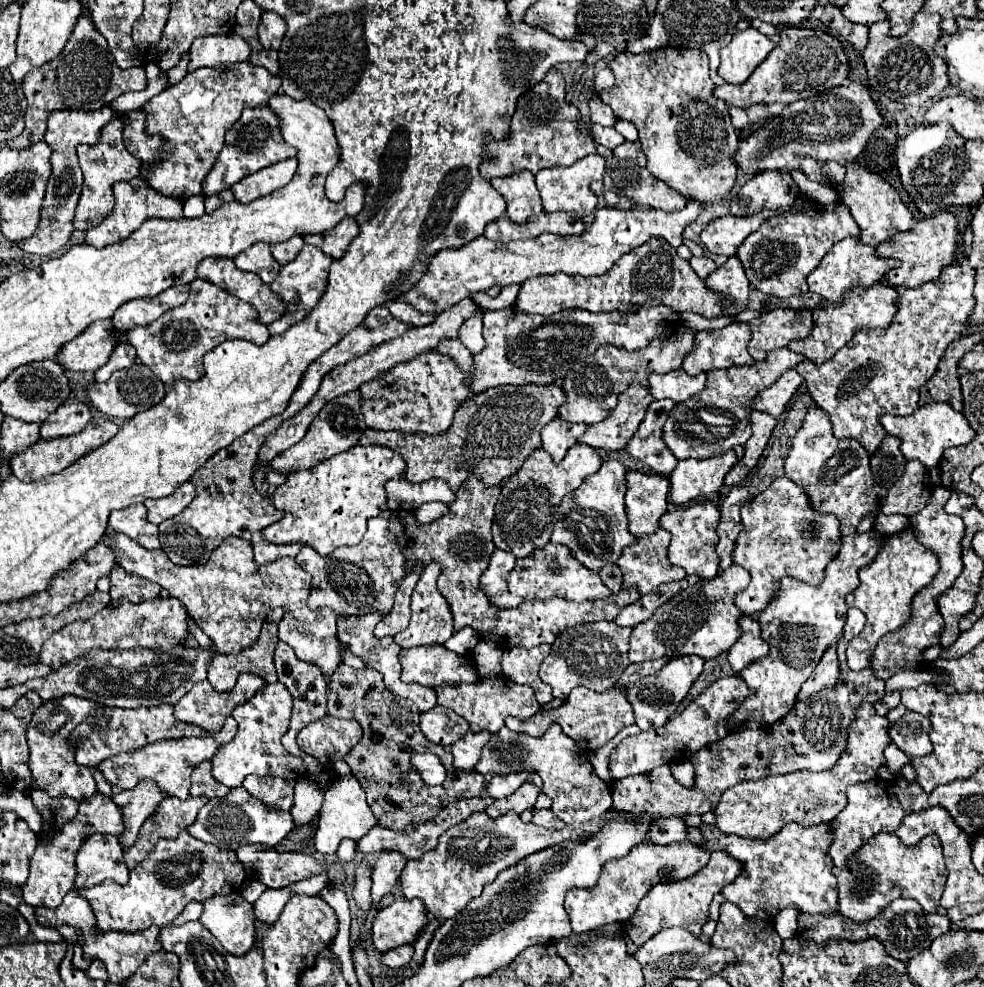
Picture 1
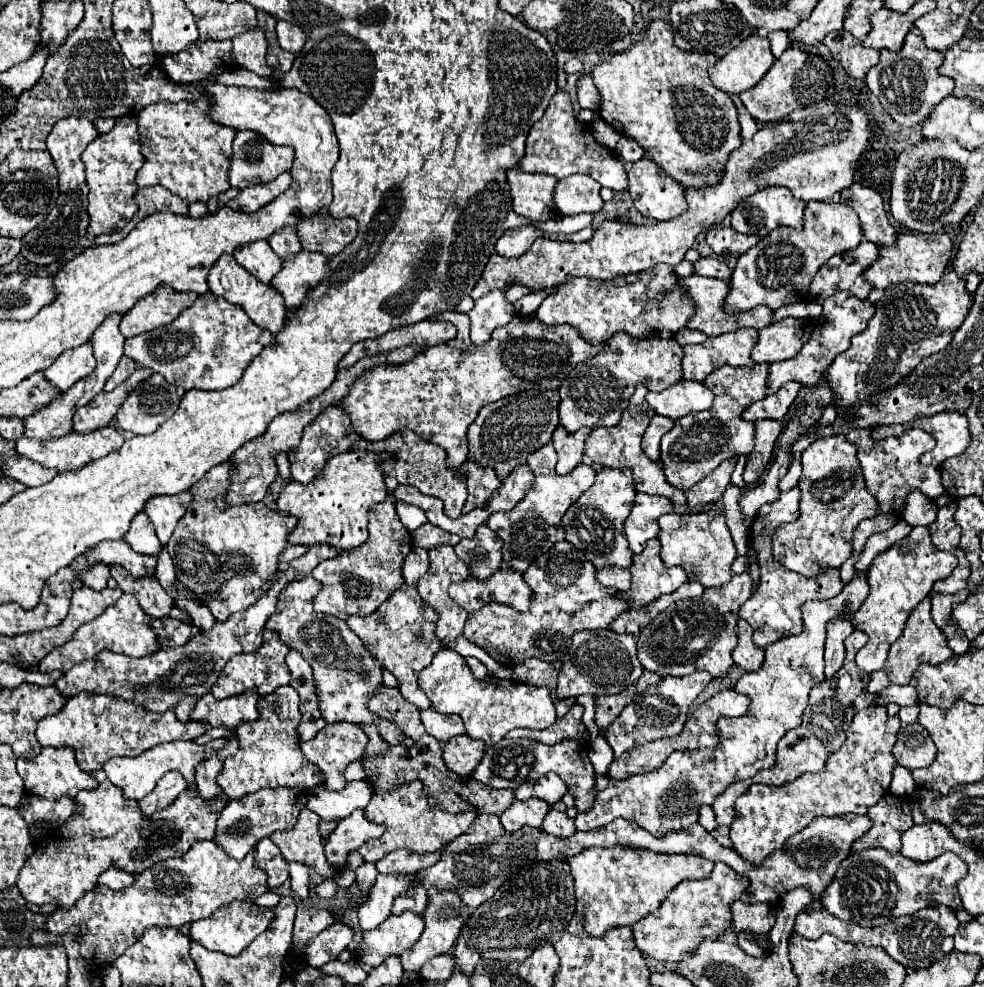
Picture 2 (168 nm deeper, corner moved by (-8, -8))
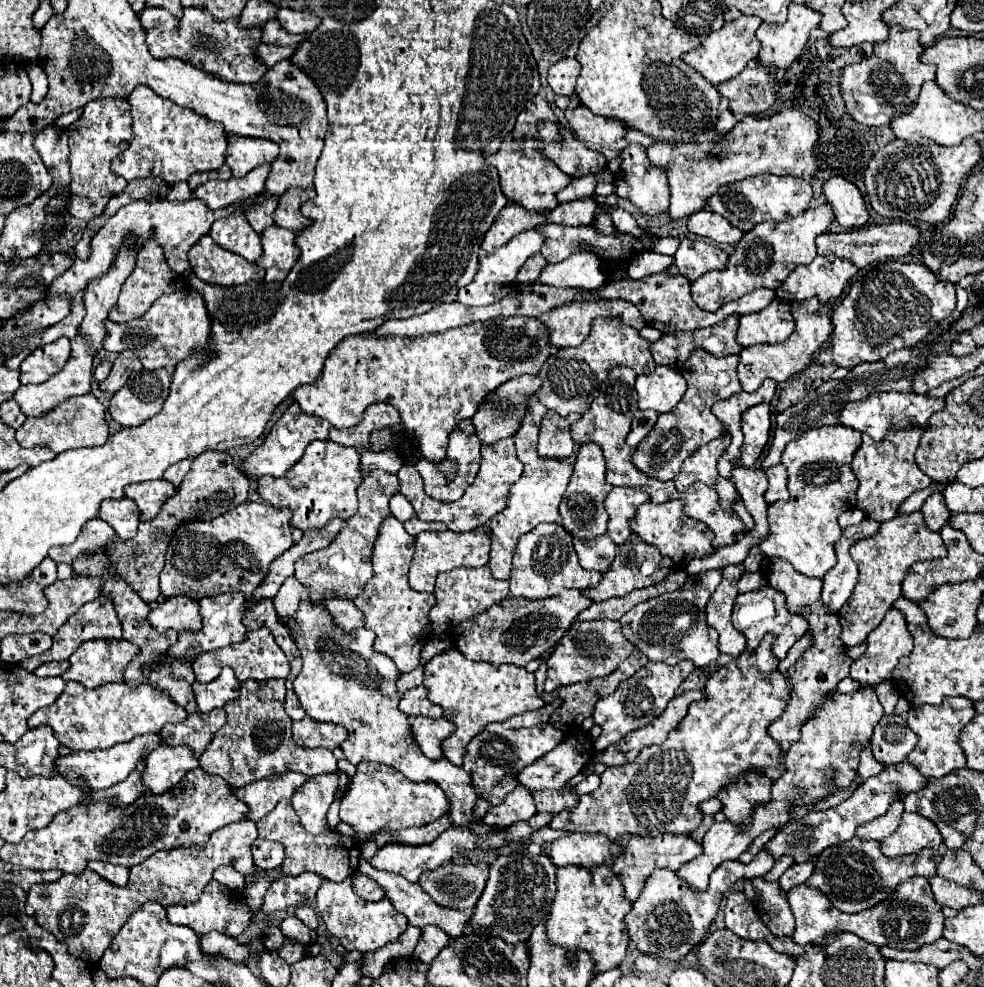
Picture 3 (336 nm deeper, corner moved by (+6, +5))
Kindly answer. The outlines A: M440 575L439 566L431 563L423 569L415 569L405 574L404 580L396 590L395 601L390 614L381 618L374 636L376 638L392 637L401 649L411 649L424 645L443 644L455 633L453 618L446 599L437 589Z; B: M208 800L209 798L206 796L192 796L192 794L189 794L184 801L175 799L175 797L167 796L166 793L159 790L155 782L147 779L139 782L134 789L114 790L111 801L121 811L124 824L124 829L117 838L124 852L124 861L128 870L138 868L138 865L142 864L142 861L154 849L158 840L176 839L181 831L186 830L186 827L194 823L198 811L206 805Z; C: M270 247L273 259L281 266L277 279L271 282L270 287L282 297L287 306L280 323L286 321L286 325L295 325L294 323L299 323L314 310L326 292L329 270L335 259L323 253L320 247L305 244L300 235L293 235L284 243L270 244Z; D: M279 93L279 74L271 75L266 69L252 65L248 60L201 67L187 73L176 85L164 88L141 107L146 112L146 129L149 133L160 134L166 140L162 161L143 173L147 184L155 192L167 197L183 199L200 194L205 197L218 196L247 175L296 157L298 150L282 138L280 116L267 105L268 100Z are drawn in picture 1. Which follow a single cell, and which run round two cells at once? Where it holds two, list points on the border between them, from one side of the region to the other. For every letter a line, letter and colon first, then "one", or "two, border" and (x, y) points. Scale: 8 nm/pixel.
A: two, border (421, 569), (410, 595), (409, 621), (402, 630), (392, 637)
B: two, border (167, 796), (158, 803), (145, 819), (139, 827), (135, 841), (124, 852)
C: two, border (304, 243), (294, 257), (281, 266)
D: two, border (266, 104), (247, 107), (227, 129), (223, 145), (201, 181), (202, 193)

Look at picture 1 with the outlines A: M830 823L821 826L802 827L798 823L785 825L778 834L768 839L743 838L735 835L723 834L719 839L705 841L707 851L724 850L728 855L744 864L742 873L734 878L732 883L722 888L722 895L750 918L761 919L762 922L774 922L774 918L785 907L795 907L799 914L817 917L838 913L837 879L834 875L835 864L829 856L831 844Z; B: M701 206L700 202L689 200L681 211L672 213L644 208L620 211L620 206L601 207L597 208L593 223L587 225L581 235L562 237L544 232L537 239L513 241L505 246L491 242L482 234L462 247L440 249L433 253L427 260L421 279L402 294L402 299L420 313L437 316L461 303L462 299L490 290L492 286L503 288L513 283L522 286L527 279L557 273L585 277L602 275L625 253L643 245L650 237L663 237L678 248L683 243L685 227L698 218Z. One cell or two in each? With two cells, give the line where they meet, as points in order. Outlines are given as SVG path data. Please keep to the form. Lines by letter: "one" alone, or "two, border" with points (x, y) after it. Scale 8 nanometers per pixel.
A: one
B: one

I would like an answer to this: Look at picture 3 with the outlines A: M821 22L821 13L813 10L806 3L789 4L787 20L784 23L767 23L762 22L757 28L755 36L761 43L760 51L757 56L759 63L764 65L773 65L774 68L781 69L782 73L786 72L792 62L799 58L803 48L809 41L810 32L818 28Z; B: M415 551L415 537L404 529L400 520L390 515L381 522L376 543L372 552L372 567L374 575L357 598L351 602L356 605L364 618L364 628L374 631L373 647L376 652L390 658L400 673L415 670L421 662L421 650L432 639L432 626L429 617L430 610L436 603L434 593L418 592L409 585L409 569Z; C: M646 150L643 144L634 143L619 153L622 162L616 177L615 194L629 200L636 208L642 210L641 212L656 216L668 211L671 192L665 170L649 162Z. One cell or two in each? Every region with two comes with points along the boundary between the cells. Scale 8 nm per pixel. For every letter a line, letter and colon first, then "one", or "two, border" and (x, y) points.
A: one
B: one
C: one

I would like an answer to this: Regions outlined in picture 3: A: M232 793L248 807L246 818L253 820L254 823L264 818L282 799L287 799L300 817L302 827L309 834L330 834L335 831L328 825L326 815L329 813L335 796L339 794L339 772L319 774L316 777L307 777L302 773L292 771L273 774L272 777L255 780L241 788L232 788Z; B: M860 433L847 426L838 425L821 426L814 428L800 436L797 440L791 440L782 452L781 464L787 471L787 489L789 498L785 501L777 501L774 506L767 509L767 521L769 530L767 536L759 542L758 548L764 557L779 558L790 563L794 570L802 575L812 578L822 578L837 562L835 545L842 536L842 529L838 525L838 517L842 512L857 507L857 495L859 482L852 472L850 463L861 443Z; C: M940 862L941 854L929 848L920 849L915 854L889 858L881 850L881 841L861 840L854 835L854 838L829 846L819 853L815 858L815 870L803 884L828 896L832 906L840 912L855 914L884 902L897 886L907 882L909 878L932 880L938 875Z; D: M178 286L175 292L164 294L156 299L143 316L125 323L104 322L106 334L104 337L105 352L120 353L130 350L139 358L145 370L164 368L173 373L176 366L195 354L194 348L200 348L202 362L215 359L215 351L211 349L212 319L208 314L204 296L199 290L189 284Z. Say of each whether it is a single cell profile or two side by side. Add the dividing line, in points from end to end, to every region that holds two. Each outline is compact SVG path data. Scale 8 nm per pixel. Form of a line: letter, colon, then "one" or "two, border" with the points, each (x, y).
A: two, border (308, 777), (298, 788), (288, 799)
B: one
C: one
D: one

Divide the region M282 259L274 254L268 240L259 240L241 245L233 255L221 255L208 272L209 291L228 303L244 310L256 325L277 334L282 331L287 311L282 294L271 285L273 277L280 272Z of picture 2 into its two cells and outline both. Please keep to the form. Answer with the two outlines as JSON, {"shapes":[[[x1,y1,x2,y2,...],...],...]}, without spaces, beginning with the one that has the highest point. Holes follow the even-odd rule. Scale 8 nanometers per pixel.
{"shapes":[[[268,240,241,245,234,251,233,257,239,265,245,267,246,271,266,285,271,284,273,277,282,267,282,259,274,254]],[[221,255,213,267,208,272,207,283,209,291,222,297,228,303,232,303,235,307,244,310,244,313,254,320,256,325,267,329,270,333,277,334,282,331,283,324,287,317,287,311,282,294,277,291,271,284,266,285,254,277,245,267,239,265,233,255]]]}

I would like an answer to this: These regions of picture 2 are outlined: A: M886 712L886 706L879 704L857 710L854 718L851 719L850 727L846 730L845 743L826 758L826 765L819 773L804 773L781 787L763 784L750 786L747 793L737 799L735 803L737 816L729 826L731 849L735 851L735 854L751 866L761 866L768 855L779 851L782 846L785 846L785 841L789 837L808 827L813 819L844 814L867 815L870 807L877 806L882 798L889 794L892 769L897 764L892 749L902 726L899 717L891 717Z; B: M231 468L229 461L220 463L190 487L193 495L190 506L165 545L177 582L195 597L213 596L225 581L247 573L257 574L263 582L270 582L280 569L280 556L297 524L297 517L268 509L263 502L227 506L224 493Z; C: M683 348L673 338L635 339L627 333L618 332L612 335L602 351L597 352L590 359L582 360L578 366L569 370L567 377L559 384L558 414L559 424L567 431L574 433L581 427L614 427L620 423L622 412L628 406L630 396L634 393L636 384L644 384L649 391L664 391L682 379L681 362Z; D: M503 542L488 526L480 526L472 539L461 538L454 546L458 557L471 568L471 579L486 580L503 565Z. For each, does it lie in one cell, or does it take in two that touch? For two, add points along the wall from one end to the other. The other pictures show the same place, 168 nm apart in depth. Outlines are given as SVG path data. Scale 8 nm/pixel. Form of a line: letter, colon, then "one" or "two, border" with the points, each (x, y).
A: one
B: one
C: one
D: one

